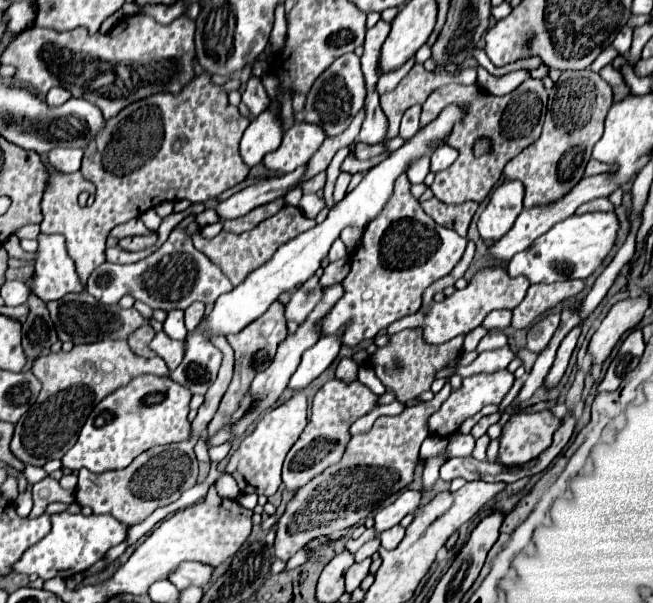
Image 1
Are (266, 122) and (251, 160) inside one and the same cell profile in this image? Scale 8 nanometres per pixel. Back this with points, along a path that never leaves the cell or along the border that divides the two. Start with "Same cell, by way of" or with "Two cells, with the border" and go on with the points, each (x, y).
Same cell, by way of (252, 142), (255, 156)

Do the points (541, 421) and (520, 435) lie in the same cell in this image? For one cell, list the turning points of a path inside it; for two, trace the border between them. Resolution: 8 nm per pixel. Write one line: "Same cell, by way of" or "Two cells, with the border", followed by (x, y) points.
Same cell, by way of (532, 430)

